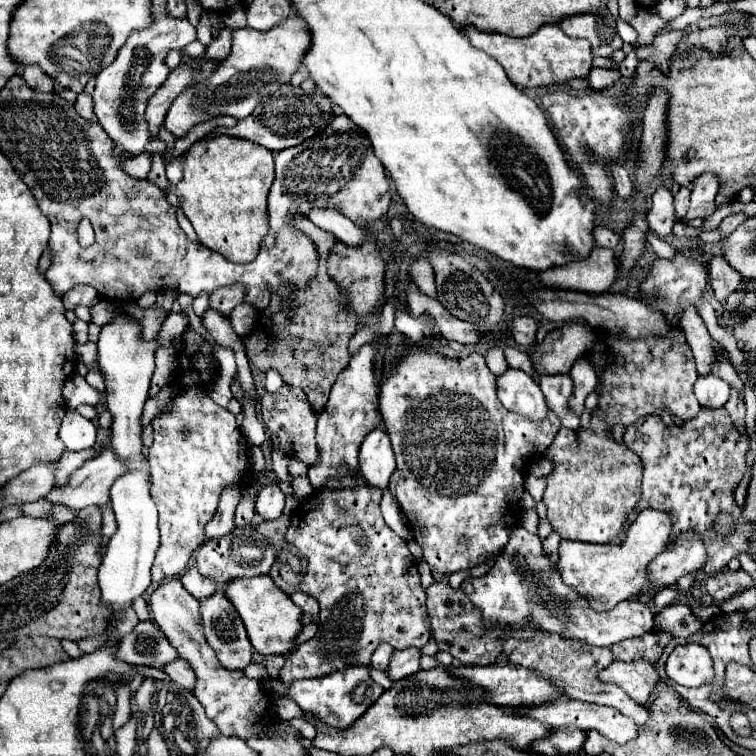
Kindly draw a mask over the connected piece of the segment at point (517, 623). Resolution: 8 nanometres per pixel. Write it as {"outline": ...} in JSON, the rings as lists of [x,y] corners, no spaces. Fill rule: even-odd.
{"outline":[[[522,526],[512,528],[506,548],[484,576],[468,576],[462,582],[462,592],[466,592],[470,602],[482,612],[482,622],[488,630],[496,624],[500,624],[500,628],[518,630],[532,624],[542,632],[584,640],[592,646],[612,646],[628,638],[640,638],[654,628],[652,610],[638,600],[626,600],[610,612],[594,612],[586,598],[562,582],[560,570],[550,562],[548,554],[544,554],[540,538],[526,532]]]}

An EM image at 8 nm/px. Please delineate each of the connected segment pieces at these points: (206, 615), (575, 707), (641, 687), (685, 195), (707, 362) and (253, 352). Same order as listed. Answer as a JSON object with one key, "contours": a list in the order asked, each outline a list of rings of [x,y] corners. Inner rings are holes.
{"contours":[[[[218,590],[214,596],[206,598],[200,602],[200,614],[202,614],[202,624],[204,624],[204,634],[206,634],[206,640],[208,644],[216,650],[218,654],[218,660],[224,668],[230,668],[230,670],[242,670],[250,664],[252,660],[252,644],[246,636],[246,628],[236,612],[236,608],[230,604],[230,600],[224,596],[222,590]]],[[[560,698],[560,700],[554,700],[554,702],[546,702],[546,704],[540,704],[540,706],[530,706],[526,712],[530,712],[532,718],[544,722],[544,724],[550,724],[554,728],[558,726],[578,726],[582,728],[584,732],[588,730],[596,730],[600,732],[602,736],[618,742],[618,744],[626,744],[630,740],[634,740],[638,736],[638,726],[632,718],[624,716],[622,712],[618,712],[616,708],[610,708],[610,706],[598,706],[598,704],[588,704],[588,702],[580,702],[580,700],[572,700],[572,698]]],[[[632,660],[612,662],[608,668],[604,668],[600,680],[618,684],[630,698],[638,700],[638,704],[646,704],[652,690],[660,682],[660,676],[654,664],[646,660]]],[[[682,186],[674,198],[674,206],[676,206],[676,214],[678,216],[686,216],[688,212],[688,204],[690,204],[690,190],[686,186]]],[[[688,306],[682,316],[678,318],[678,324],[682,326],[682,332],[686,336],[686,342],[692,348],[694,360],[696,360],[696,370],[698,374],[706,374],[712,372],[712,362],[714,362],[714,348],[712,348],[712,338],[696,310],[696,306]]],[[[298,218],[298,228],[302,228],[302,232],[306,232],[318,246],[318,276],[310,280],[310,286],[306,290],[282,286],[278,288],[278,292],[274,292],[270,306],[262,312],[264,318],[260,322],[268,338],[248,340],[246,356],[262,372],[278,370],[286,384],[300,386],[306,392],[314,410],[320,412],[328,400],[336,376],[346,368],[350,360],[348,340],[354,336],[356,324],[352,316],[346,316],[342,296],[338,296],[338,286],[334,284],[334,280],[330,280],[330,274],[326,270],[326,260],[336,244],[334,234],[318,228],[308,218]]]]}

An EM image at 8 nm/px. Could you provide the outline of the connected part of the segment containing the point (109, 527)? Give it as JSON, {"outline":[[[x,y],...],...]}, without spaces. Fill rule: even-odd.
{"outline":[[[102,506],[102,536],[110,538],[116,532],[116,520],[114,520],[114,512],[110,506]]]}

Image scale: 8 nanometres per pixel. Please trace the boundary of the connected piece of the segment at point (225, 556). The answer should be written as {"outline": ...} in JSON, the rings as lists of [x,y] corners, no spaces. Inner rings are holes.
{"outline":[[[252,526],[234,528],[234,532],[230,532],[230,536],[222,536],[218,540],[206,540],[194,552],[194,560],[196,560],[198,572],[202,572],[202,576],[214,580],[216,584],[226,584],[232,578],[240,578],[240,576],[252,578],[252,576],[268,574],[270,566],[276,562],[276,548],[266,536],[256,532],[256,528],[252,528]]]}

